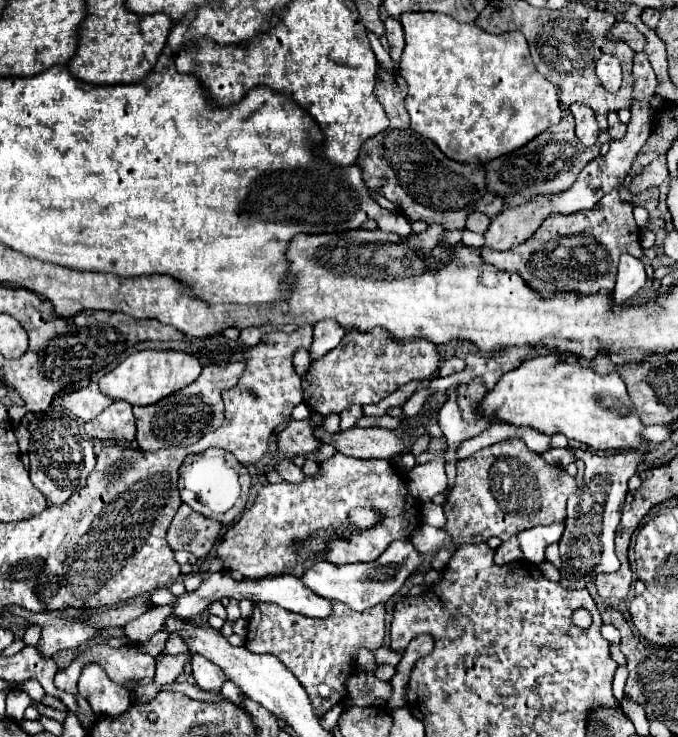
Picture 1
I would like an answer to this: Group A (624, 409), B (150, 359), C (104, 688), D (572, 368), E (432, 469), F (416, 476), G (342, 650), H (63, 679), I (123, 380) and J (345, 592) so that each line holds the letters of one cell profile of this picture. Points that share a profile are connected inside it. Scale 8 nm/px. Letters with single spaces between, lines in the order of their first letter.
A D
B I
C
E F
G
H
J

